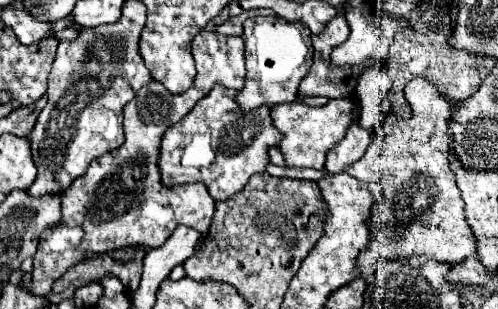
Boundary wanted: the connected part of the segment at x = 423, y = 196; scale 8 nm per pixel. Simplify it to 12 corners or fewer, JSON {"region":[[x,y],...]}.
{"region":[[426,79],[404,87],[344,169],[382,181],[356,259],[476,255],[448,165],[452,105]]}

